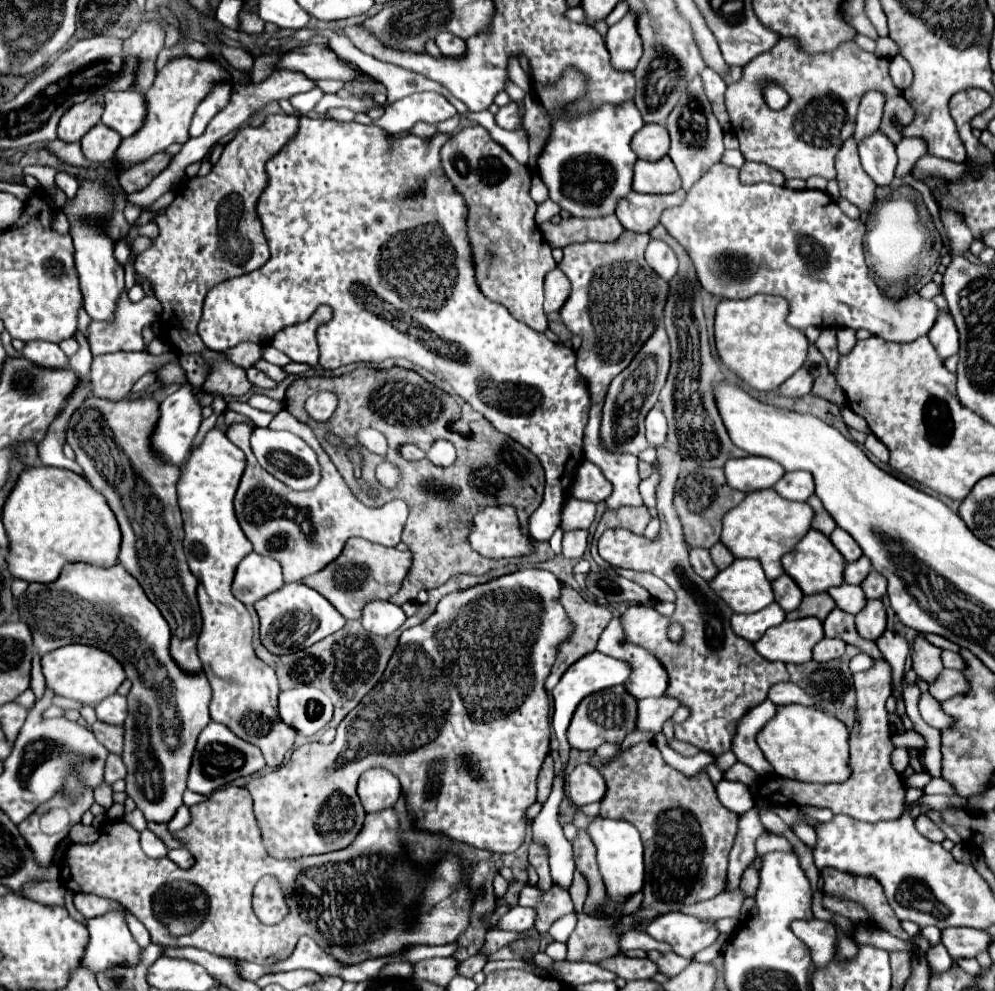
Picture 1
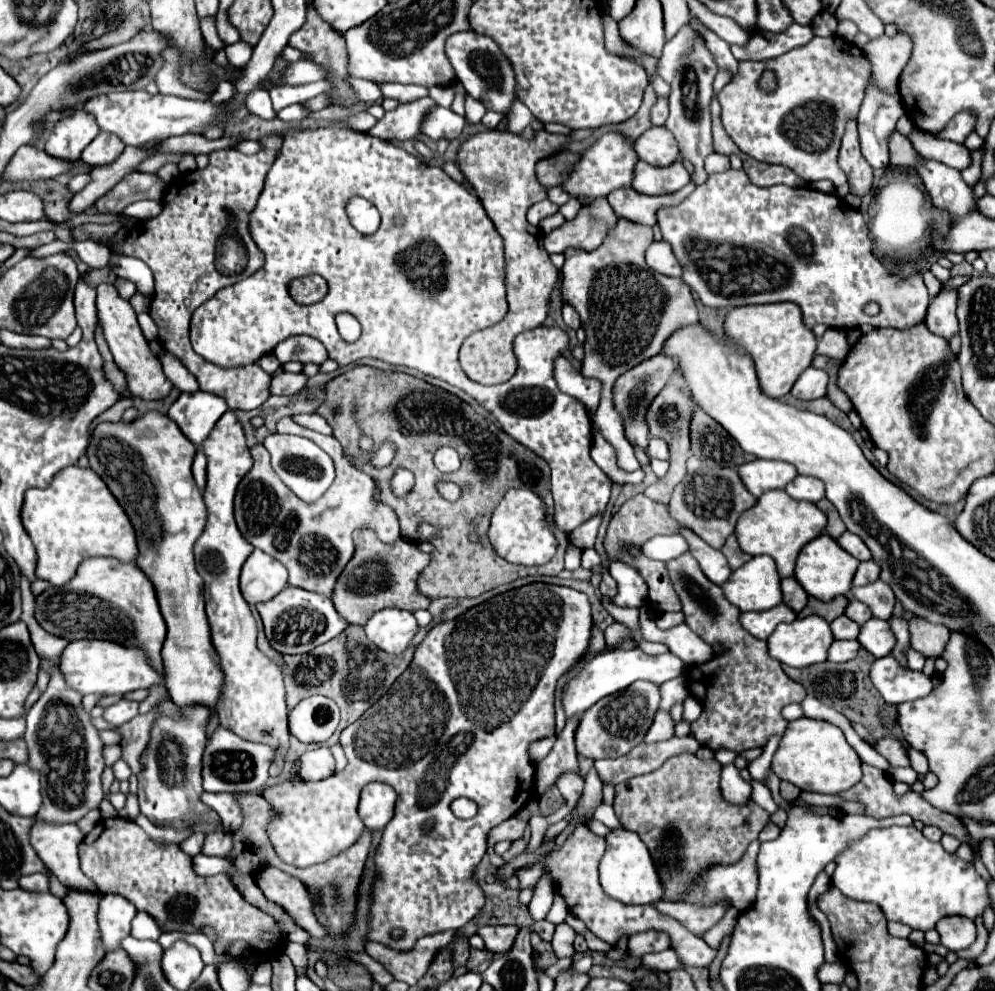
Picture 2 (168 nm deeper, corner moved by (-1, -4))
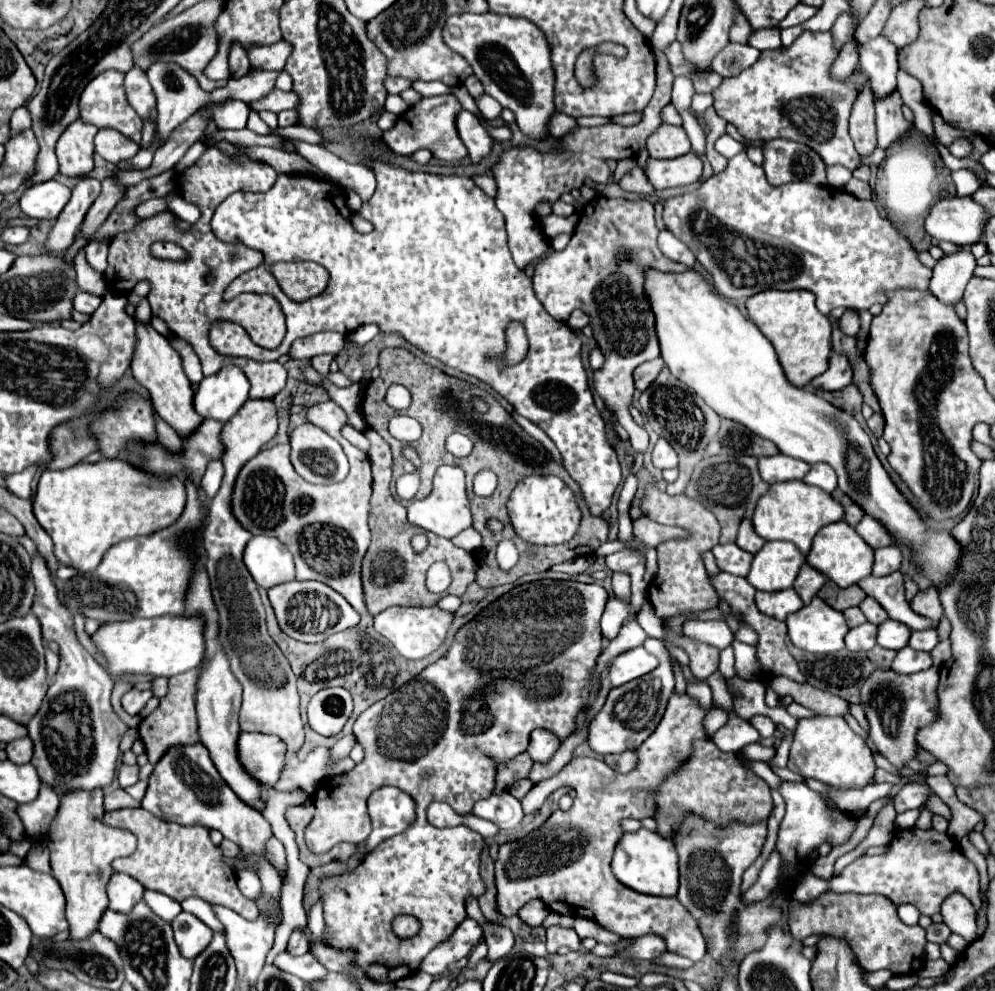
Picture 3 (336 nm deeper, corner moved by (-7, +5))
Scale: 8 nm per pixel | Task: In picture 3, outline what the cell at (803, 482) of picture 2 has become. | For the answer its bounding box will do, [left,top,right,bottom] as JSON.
[804,464,836,492]

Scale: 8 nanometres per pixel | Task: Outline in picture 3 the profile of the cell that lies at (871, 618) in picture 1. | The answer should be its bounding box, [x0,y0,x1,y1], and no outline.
[878,620,912,650]

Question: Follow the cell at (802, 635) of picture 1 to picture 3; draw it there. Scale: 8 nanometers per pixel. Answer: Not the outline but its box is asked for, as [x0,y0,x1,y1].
[786,596,850,654]

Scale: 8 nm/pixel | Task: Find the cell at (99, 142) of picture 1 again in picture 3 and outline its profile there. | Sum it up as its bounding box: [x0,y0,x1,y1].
[96,130,140,164]

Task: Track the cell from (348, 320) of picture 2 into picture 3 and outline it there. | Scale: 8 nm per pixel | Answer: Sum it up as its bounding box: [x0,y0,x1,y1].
[348,324,380,346]

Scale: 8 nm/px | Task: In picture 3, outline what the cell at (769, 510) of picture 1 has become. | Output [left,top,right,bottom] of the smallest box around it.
[752,480,844,554]

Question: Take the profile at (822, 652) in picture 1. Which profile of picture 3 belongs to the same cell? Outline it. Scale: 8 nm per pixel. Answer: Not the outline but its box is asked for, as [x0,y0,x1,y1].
[846,622,876,652]

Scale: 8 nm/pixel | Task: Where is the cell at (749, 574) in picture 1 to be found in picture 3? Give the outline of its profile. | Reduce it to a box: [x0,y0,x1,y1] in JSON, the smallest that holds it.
[746,542,806,592]

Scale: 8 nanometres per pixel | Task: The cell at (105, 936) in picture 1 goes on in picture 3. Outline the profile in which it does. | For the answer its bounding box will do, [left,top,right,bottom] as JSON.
[108,874,144,912]

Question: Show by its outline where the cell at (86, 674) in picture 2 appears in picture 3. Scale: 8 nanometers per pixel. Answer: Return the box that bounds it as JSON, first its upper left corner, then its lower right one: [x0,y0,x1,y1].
[92,616,206,676]

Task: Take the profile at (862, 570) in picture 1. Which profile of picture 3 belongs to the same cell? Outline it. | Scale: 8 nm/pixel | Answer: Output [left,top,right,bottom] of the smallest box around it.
[874,546,902,576]

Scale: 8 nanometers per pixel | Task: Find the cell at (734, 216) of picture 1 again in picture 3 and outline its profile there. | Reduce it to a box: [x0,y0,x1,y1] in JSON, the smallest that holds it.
[664,150,932,314]

